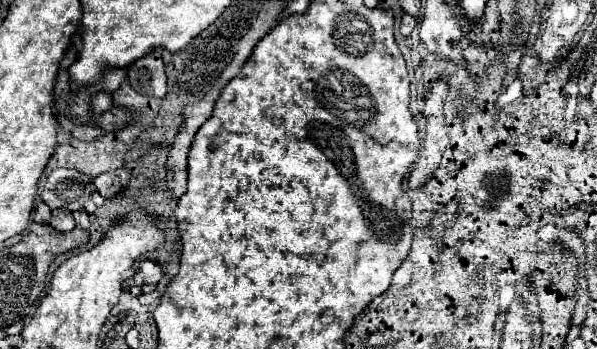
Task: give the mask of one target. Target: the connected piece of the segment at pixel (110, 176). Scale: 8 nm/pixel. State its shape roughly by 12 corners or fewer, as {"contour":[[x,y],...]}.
{"contour":[[125,169],[107,171],[93,179],[103,197],[115,197],[127,185]]}

